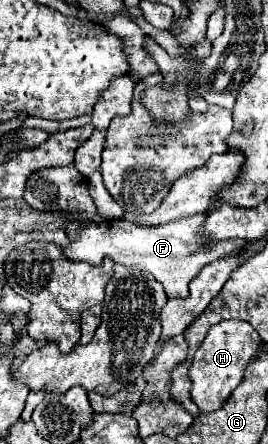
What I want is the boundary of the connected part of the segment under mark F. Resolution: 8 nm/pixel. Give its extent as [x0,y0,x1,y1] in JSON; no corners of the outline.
[62,213,250,297]

